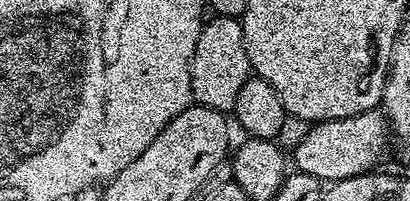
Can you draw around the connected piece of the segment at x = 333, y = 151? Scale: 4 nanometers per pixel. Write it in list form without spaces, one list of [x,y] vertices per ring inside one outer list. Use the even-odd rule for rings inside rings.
[[[380,109],[368,110],[362,114],[356,114],[350,118],[336,118],[330,122],[319,122],[308,127],[309,130],[297,142],[293,154],[291,150],[291,162],[297,165],[296,169],[307,176],[315,176],[322,183],[332,184],[344,178],[354,178],[360,174],[370,173],[373,166],[381,158],[385,150],[385,141],[390,141],[391,131],[389,123]]]

